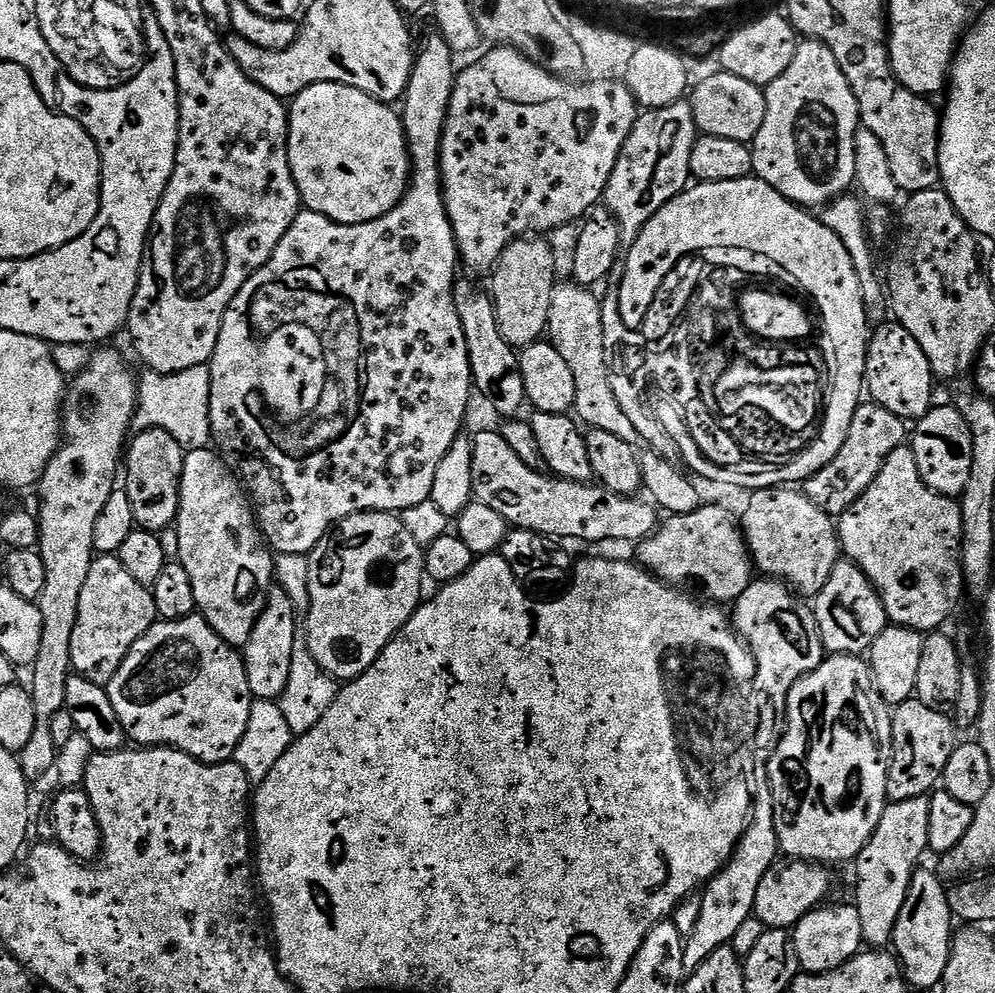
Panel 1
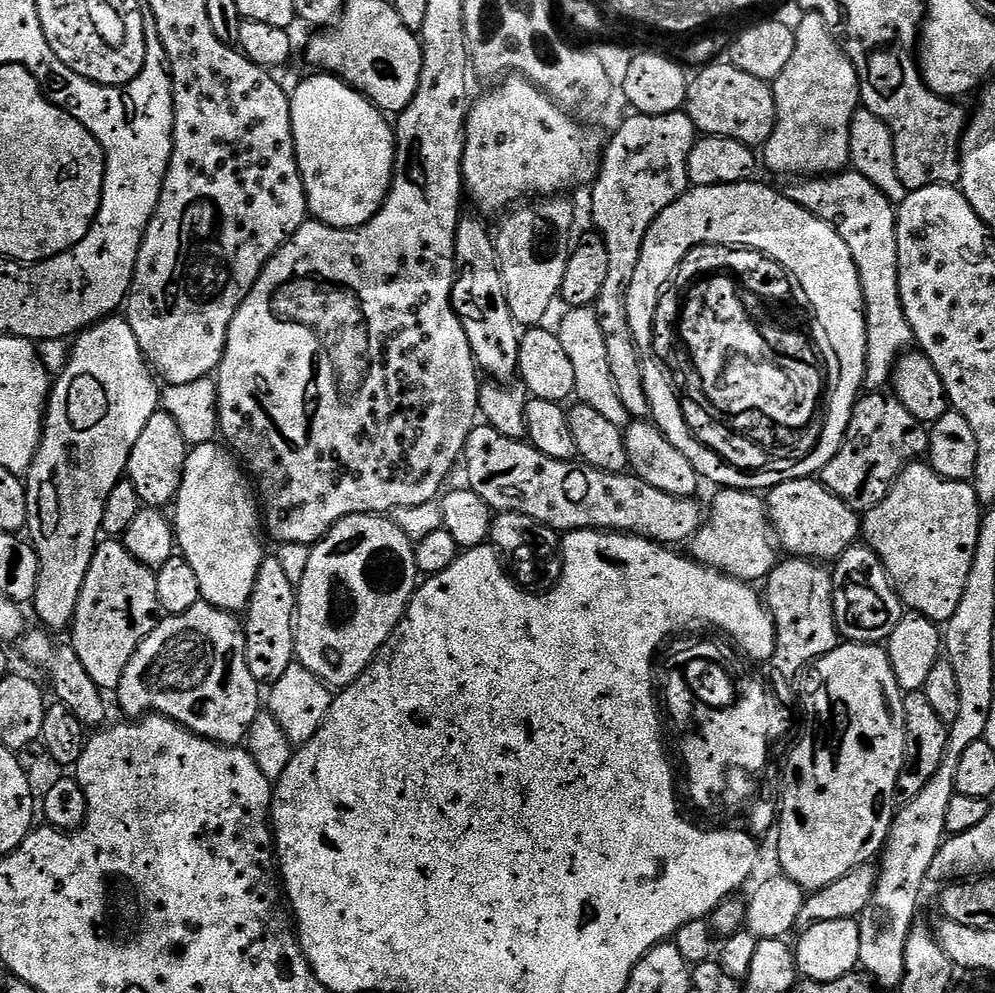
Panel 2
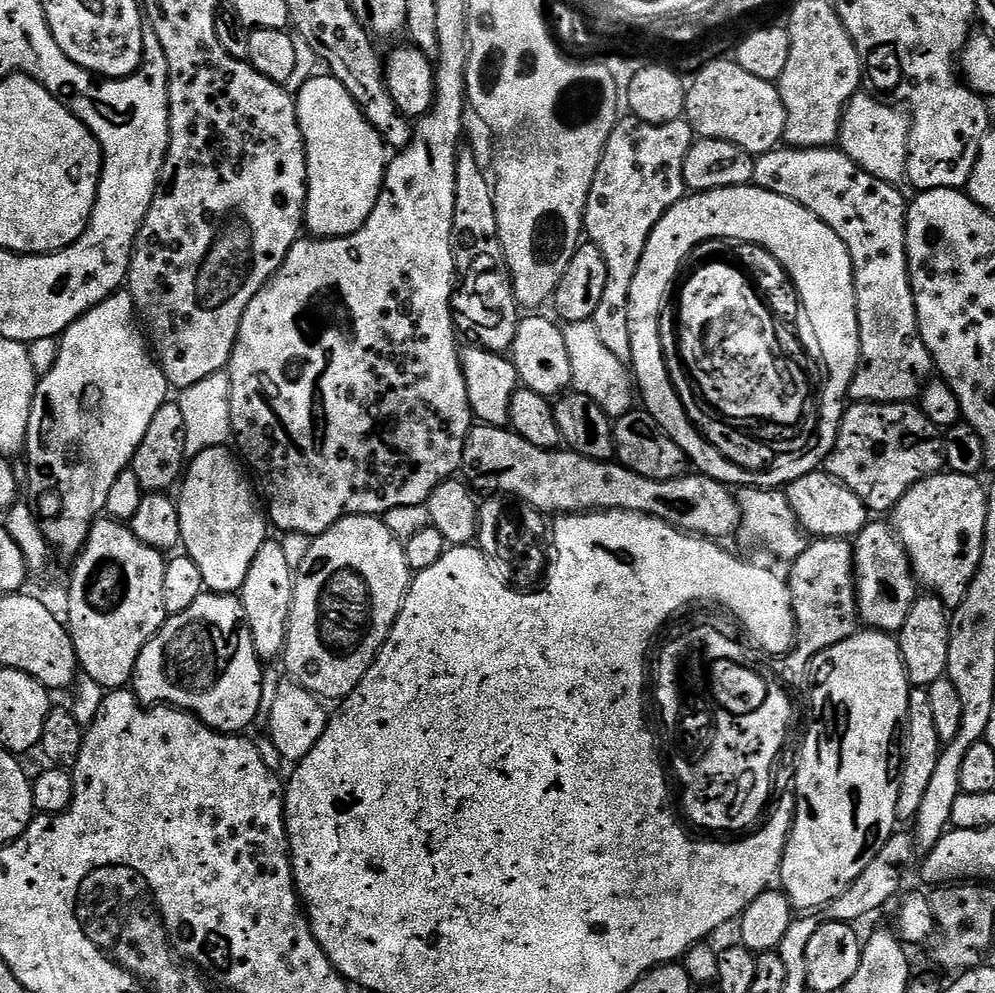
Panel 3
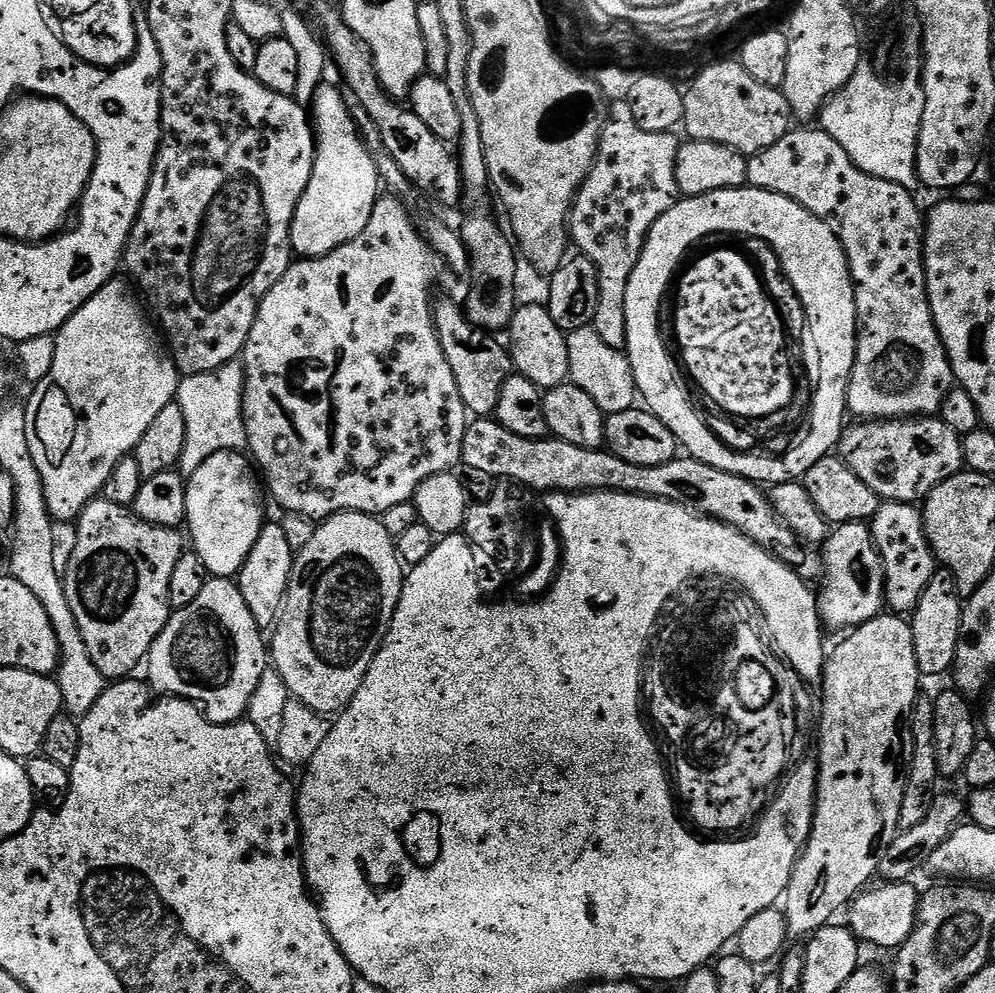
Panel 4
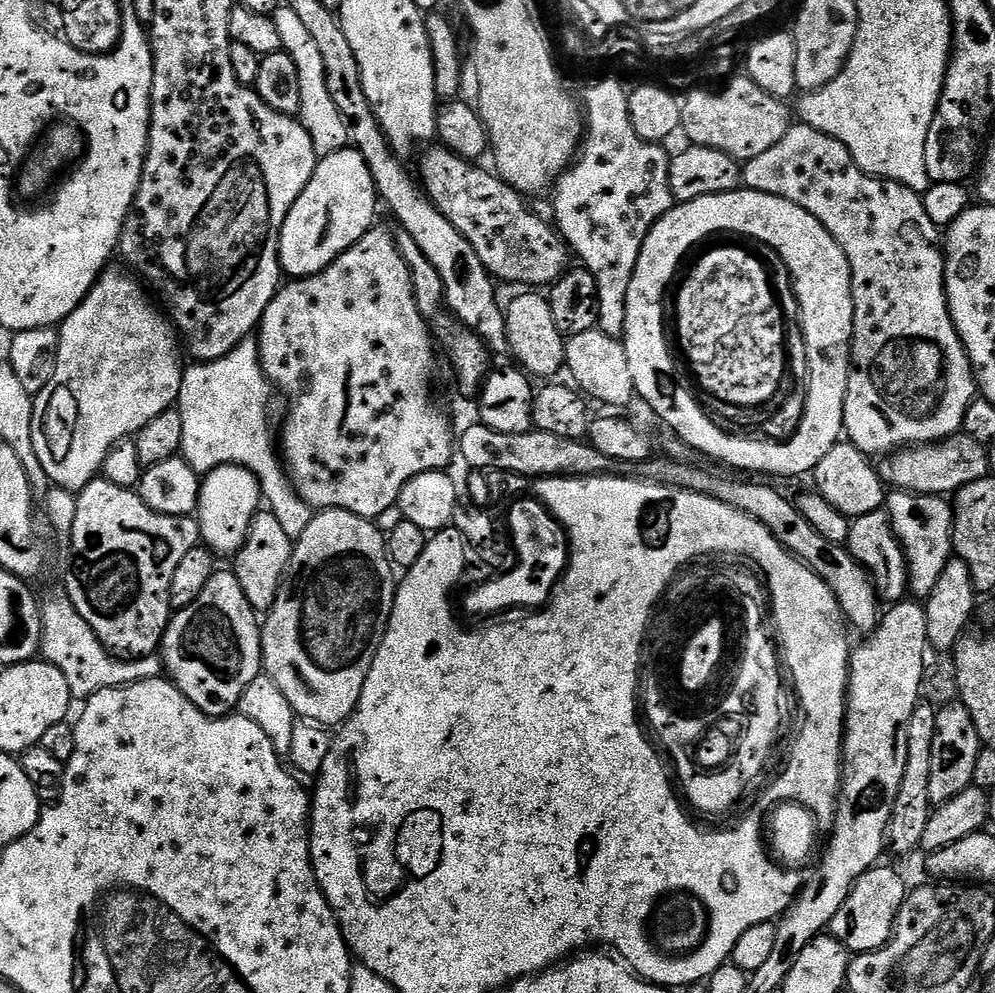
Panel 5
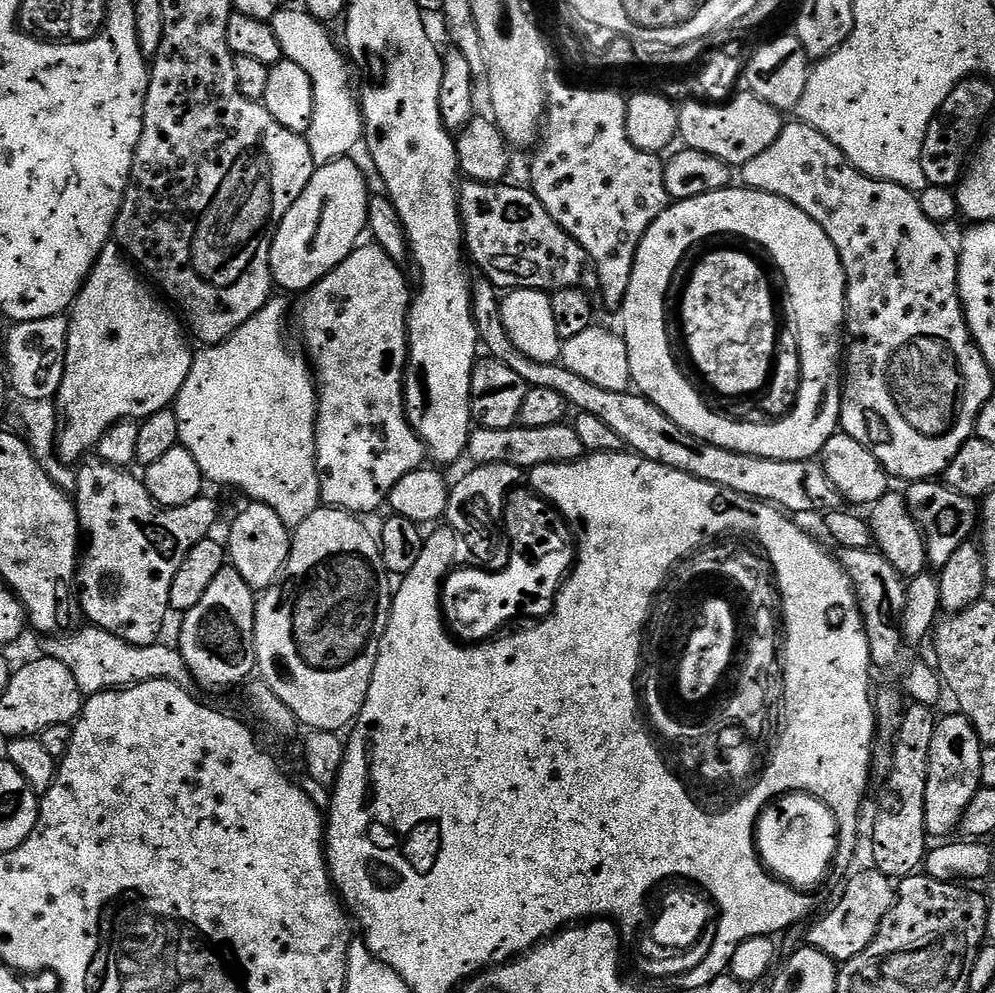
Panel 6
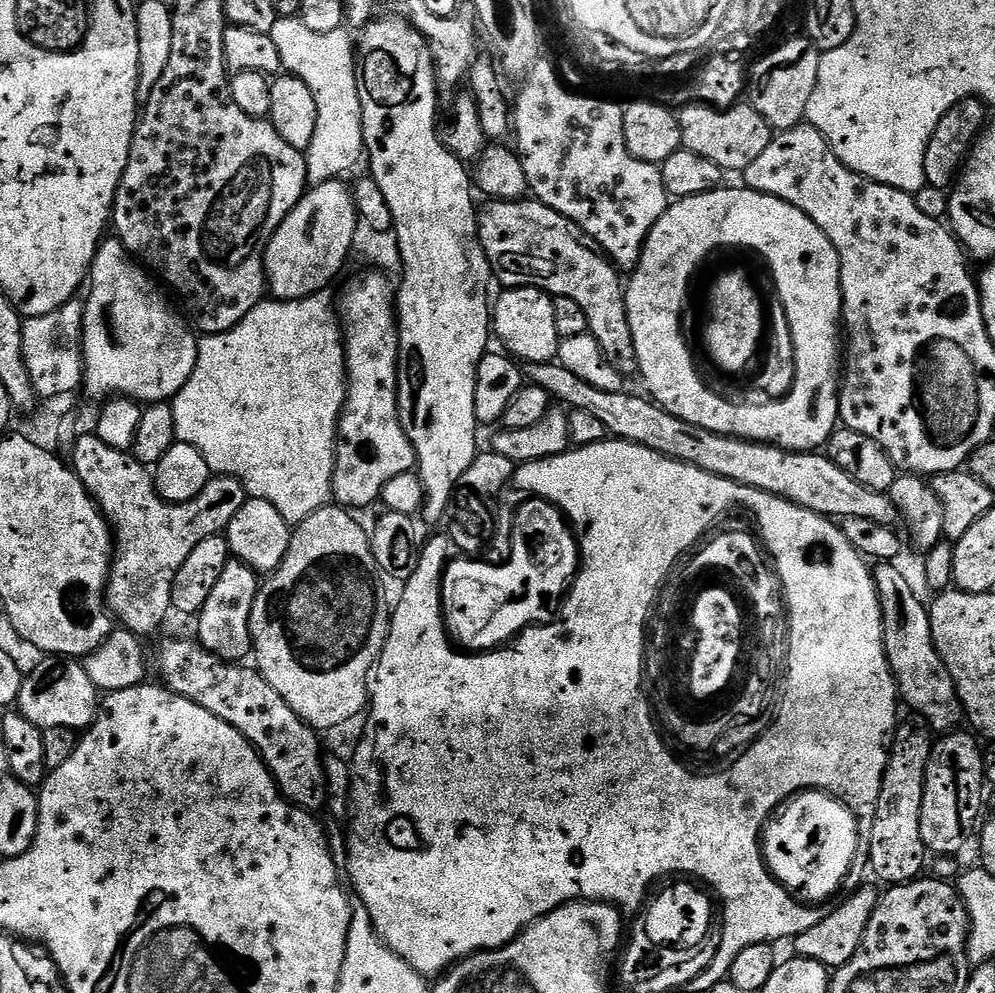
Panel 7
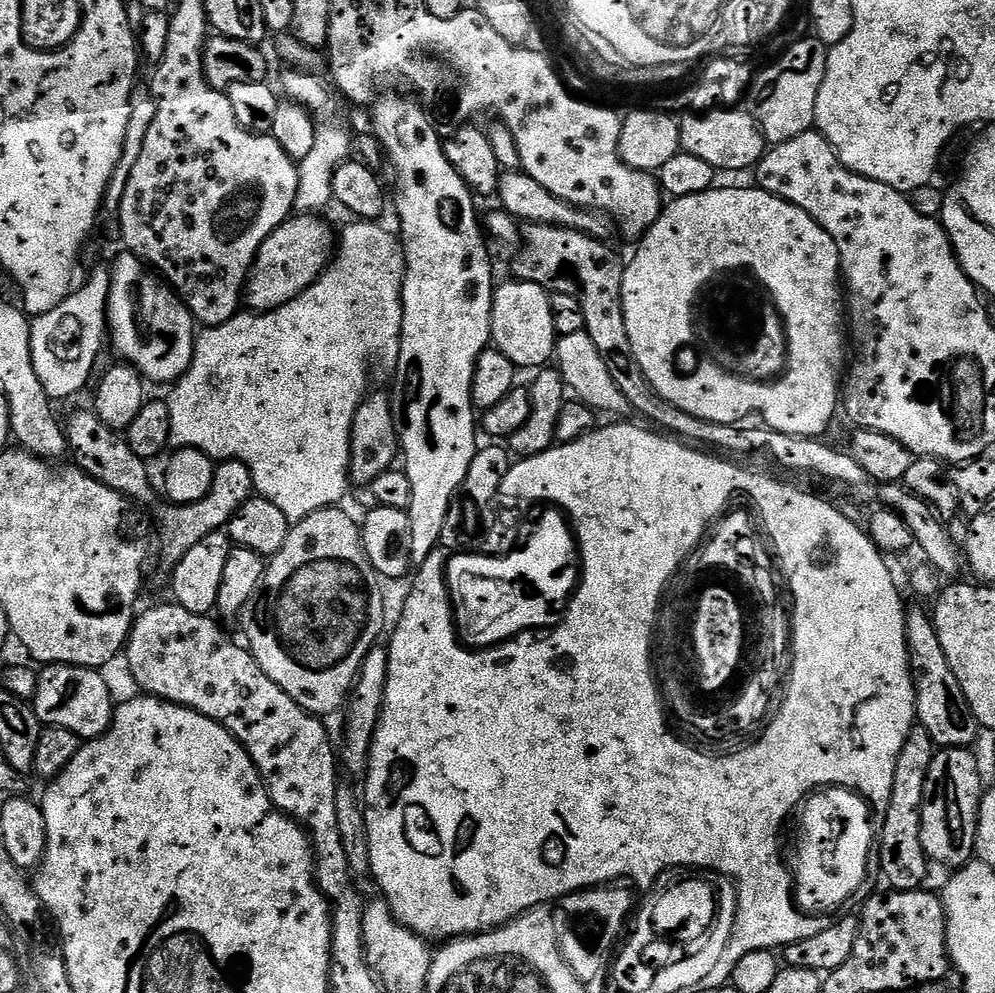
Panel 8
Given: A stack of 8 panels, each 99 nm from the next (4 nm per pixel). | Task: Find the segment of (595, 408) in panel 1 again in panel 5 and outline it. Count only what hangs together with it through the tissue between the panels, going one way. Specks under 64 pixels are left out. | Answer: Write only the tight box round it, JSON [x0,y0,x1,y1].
[564,327,636,410]

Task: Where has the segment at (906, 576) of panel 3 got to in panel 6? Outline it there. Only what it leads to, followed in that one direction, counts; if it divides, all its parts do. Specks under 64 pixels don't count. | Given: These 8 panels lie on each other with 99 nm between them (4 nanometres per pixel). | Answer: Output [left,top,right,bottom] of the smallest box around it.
[904,480,978,570]

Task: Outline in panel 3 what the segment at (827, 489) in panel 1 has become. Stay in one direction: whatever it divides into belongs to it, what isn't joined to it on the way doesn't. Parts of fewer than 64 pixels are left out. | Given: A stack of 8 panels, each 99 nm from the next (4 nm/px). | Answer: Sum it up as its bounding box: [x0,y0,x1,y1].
[826,402,945,514]

